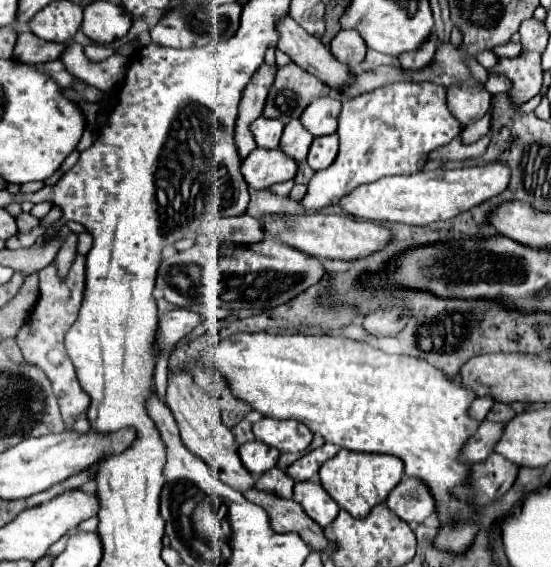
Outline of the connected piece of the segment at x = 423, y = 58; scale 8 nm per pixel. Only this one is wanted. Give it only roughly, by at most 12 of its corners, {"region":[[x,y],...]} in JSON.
{"region":[[436,36],[420,50],[402,54],[404,70],[422,70],[432,62]]}

